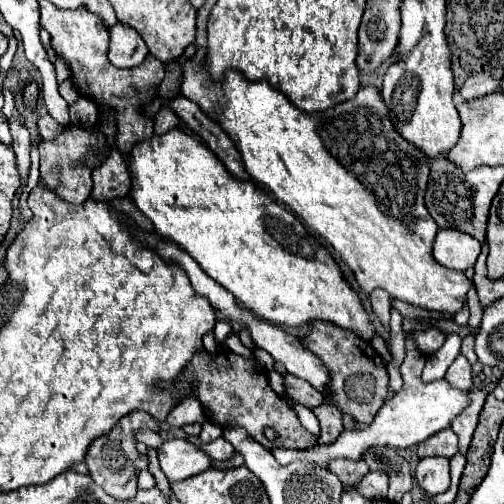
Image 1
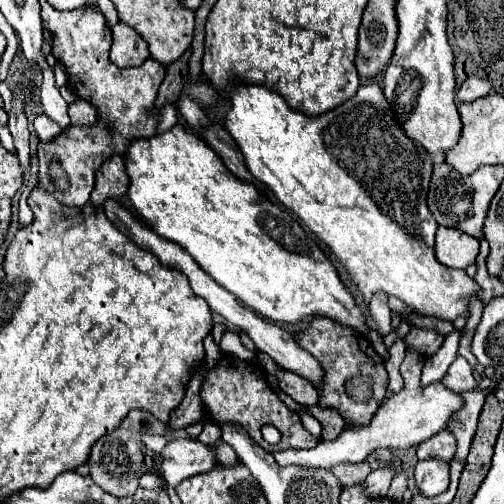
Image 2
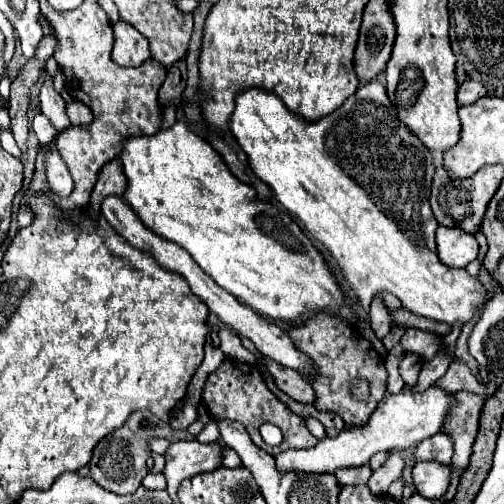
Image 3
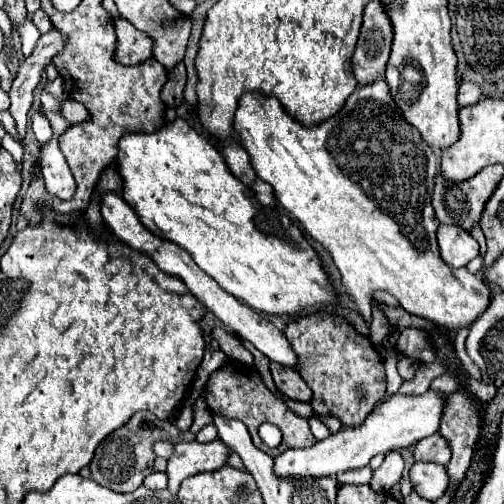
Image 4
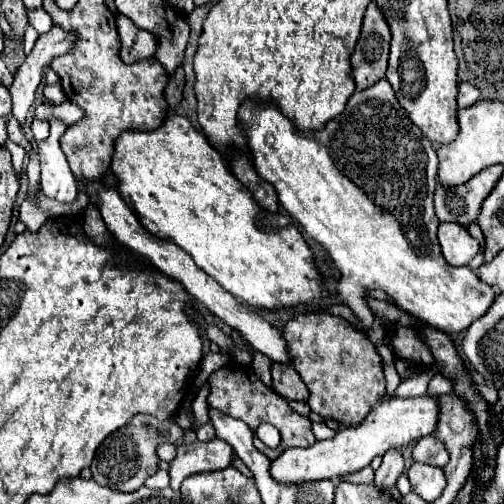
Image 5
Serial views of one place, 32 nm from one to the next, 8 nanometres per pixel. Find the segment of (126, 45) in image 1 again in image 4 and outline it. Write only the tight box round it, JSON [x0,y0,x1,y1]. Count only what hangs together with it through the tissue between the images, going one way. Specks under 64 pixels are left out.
[116,18,152,64]

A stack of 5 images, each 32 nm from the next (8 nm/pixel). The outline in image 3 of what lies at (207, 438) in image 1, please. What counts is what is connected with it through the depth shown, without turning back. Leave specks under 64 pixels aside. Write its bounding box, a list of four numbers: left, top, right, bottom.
[196,422,220,444]

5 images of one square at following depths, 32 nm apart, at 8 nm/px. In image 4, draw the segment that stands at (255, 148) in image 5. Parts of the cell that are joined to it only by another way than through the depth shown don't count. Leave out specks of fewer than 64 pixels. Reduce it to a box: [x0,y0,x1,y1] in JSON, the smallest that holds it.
[234,80,490,332]

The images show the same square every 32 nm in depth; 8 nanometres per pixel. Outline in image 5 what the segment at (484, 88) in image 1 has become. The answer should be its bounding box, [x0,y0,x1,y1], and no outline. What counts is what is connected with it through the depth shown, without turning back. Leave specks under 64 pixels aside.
[458,82,480,108]

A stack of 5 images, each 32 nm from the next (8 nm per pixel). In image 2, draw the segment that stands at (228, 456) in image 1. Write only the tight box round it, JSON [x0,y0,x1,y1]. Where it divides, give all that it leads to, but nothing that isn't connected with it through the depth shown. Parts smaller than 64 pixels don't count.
[212,440,240,466]

